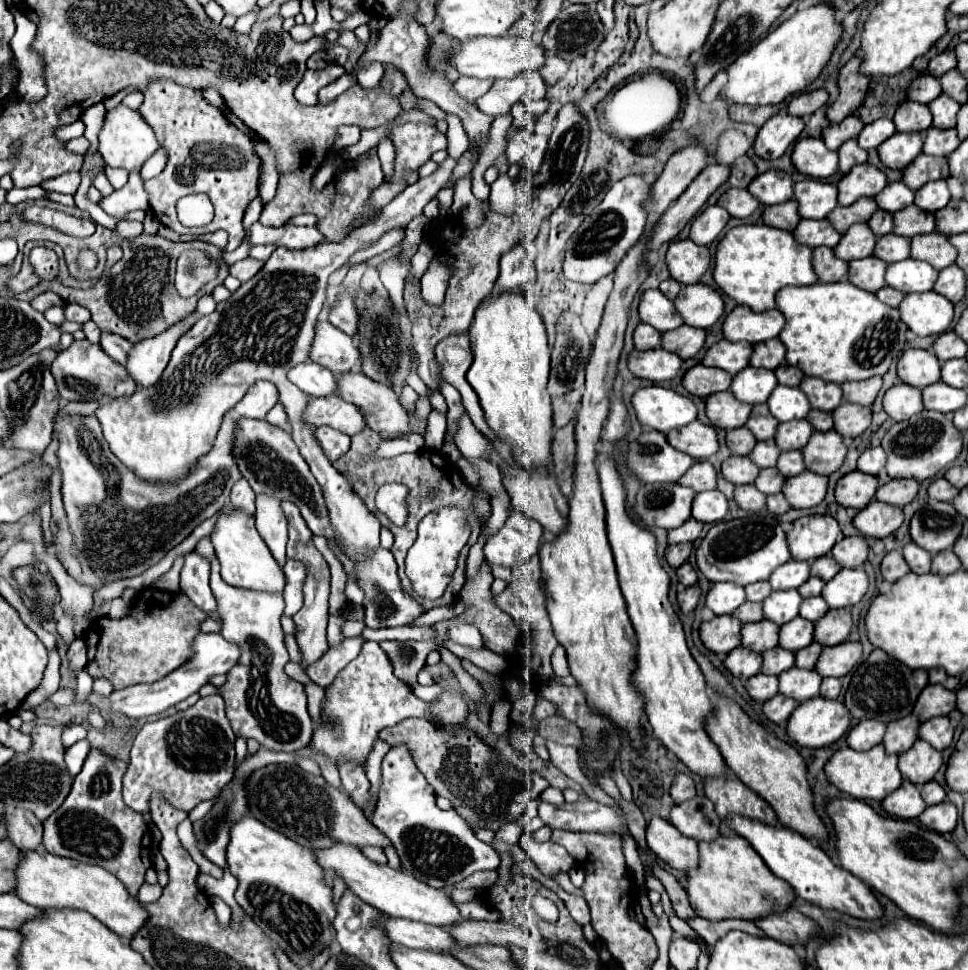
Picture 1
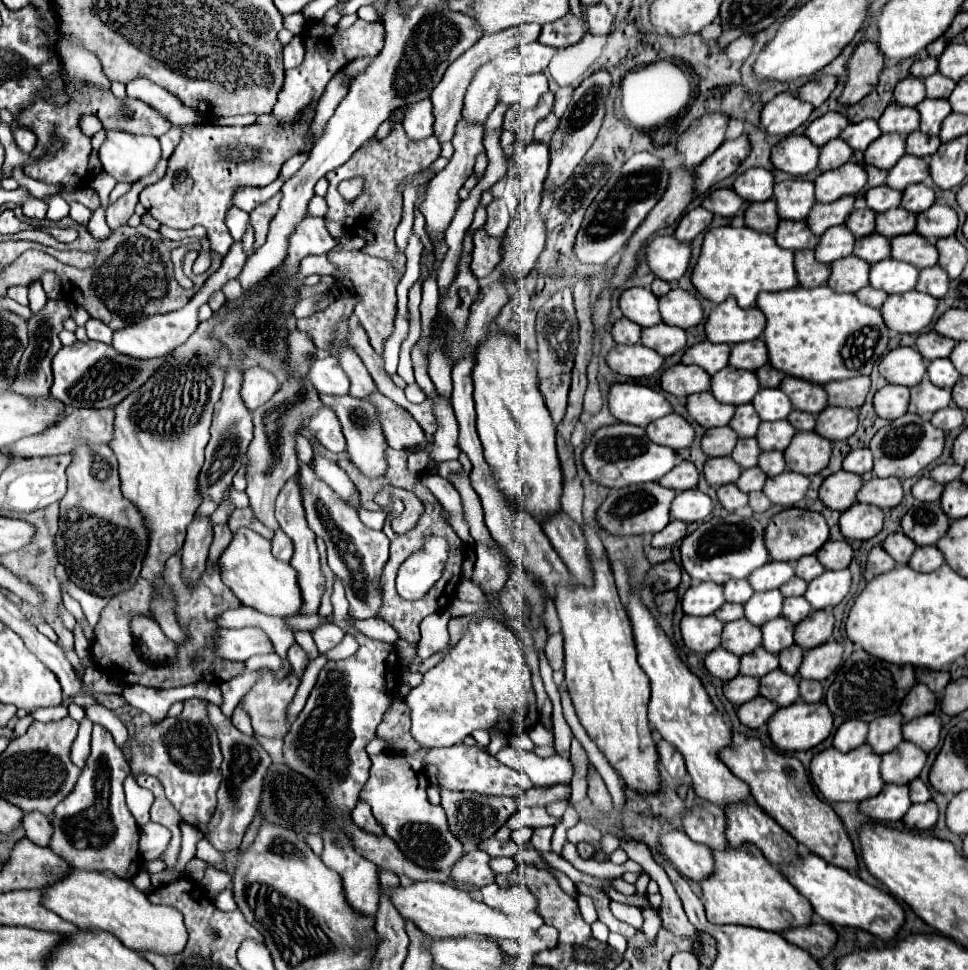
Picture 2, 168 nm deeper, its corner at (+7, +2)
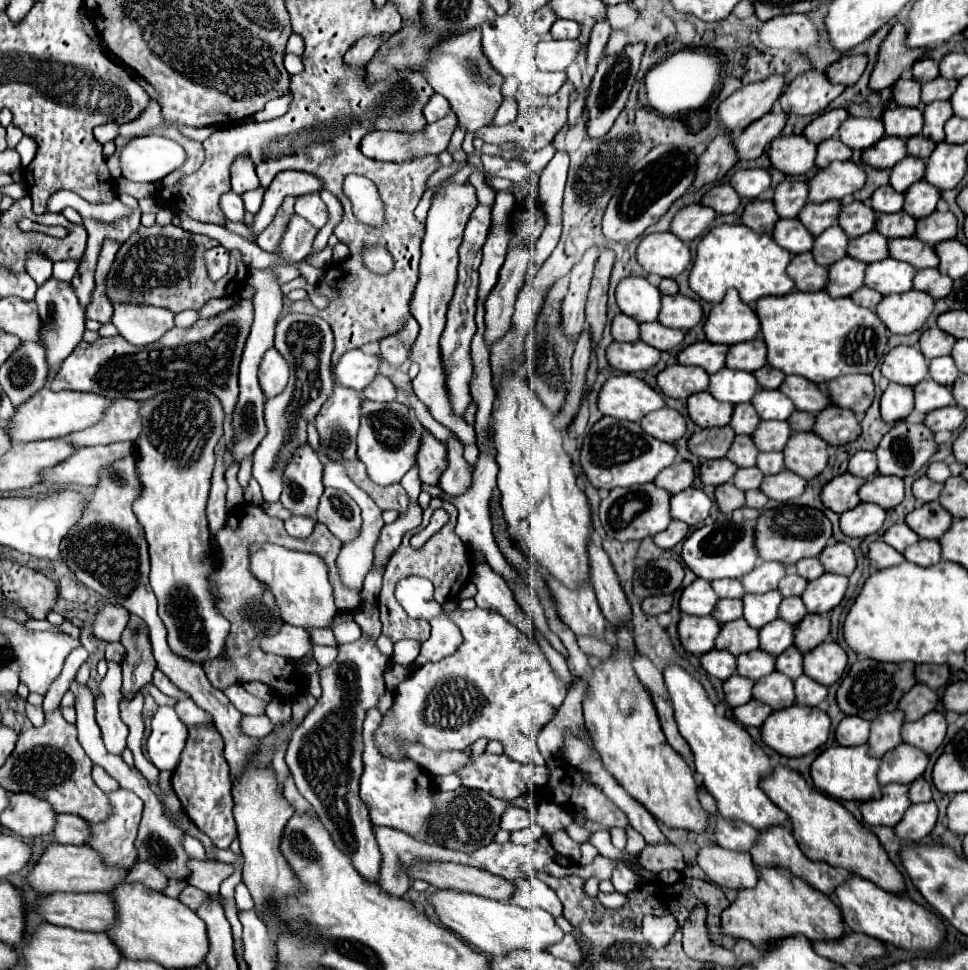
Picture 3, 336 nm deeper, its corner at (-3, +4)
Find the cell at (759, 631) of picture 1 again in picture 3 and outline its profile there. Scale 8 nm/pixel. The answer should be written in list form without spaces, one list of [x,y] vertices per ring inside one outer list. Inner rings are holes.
[[[744,618],[726,622],[722,626],[722,632],[720,632],[718,640],[716,640],[718,650],[730,650],[730,654],[734,654],[734,656],[756,650],[758,646],[760,646],[758,630],[750,628]]]

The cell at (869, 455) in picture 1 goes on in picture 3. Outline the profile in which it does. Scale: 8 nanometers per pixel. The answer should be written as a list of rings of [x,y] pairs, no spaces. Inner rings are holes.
[[[856,452],[852,458],[850,458],[850,464],[848,464],[848,472],[850,474],[856,474],[856,476],[862,476],[862,478],[870,478],[874,476],[878,470],[876,470],[876,454],[874,452]]]

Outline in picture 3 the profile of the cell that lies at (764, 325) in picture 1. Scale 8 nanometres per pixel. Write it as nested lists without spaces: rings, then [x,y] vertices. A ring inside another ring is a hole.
[[[728,290],[724,300],[716,304],[704,324],[704,334],[714,344],[738,344],[754,340],[760,332],[756,312],[744,304],[736,290]]]

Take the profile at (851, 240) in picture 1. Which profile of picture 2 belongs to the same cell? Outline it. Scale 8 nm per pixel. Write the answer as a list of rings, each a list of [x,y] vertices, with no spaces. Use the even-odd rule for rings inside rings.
[[[832,226],[828,228],[828,232],[824,232],[818,240],[816,246],[816,260],[830,264],[838,258],[846,258],[852,254],[856,236],[852,236],[852,232],[848,232],[848,228],[842,226]]]

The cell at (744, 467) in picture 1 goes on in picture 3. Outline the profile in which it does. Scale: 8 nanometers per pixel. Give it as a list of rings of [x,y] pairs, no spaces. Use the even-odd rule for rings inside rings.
[[[718,458],[718,460],[706,460],[700,468],[700,476],[704,484],[712,484],[712,486],[720,486],[726,484],[734,478],[738,466],[734,466],[734,462],[730,462],[728,458]]]

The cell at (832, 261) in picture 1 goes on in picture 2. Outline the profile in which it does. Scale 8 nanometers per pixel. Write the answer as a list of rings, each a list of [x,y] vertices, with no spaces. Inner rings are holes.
[[[794,252],[794,268],[802,288],[818,288],[830,276],[830,266],[816,262],[814,252]]]

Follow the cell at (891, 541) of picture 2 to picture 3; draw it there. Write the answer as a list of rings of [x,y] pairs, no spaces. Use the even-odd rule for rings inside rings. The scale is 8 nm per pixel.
[[[894,524],[884,534],[884,542],[890,544],[892,548],[896,548],[898,552],[904,552],[908,546],[912,546],[918,540],[920,540],[918,534],[914,530],[910,530],[908,524]]]

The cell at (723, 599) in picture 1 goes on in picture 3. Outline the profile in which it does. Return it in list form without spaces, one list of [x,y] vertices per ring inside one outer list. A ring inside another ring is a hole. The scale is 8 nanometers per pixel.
[[[694,580],[688,588],[684,588],[680,596],[680,610],[694,616],[708,616],[718,604],[718,594],[708,580]]]

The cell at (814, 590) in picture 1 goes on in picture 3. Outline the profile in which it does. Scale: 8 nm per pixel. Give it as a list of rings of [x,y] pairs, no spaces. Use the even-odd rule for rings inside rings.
[[[790,570],[788,576],[780,582],[778,590],[780,590],[784,596],[802,596],[804,590],[806,590],[806,586],[808,586],[808,580],[802,578],[800,574],[796,574],[794,570]]]

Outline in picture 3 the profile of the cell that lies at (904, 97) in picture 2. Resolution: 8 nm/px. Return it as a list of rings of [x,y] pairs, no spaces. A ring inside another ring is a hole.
[[[900,78],[892,86],[892,96],[900,106],[920,106],[920,92],[922,84],[916,78]]]

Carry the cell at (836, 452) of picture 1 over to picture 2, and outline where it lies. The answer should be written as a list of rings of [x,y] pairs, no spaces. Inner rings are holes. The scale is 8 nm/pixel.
[[[796,432],[790,446],[784,450],[786,468],[804,476],[814,476],[828,466],[832,442],[816,432]]]

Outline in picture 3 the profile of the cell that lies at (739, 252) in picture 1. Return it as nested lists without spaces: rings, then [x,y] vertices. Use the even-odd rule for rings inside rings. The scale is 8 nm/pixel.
[[[722,224],[712,228],[698,244],[688,282],[706,302],[722,302],[726,290],[736,288],[742,302],[752,306],[762,296],[782,296],[794,290],[794,280],[786,274],[790,260],[792,254],[780,248],[770,234],[758,234],[742,224]]]

